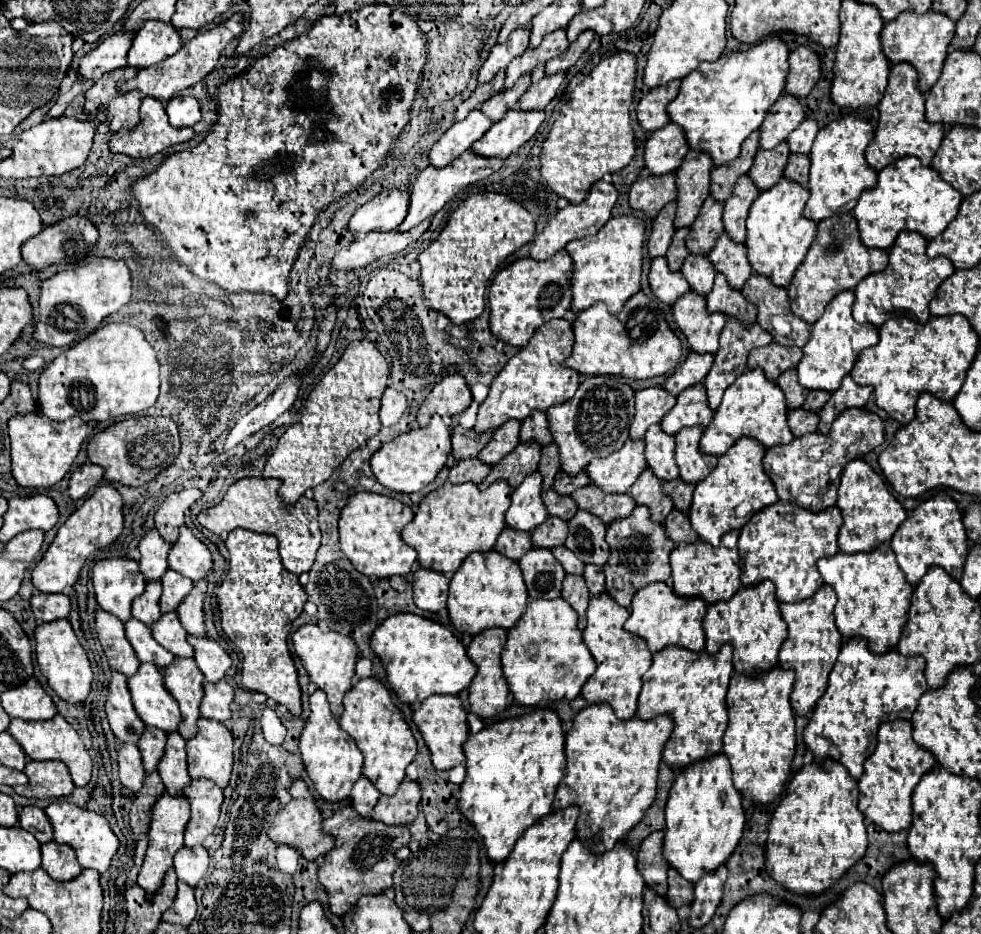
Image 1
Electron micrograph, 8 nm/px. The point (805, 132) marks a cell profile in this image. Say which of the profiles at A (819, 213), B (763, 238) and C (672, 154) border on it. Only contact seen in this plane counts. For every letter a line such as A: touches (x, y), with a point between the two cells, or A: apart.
A: touches (813, 140)
B: apart
C: apart

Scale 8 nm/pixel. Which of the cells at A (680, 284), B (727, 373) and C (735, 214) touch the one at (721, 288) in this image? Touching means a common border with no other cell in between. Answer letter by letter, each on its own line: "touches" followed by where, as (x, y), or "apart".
A: apart
B: touches (741, 321)
C: apart

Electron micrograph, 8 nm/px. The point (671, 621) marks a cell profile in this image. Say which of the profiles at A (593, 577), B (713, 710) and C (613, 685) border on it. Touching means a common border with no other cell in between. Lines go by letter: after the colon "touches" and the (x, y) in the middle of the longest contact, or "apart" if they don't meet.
A: apart
B: touches (679, 646)
C: touches (636, 634)

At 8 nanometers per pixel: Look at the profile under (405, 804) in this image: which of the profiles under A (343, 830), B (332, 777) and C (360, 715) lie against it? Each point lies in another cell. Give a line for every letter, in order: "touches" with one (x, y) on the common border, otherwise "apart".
A: touches (386, 824)
B: apart
C: touches (395, 791)

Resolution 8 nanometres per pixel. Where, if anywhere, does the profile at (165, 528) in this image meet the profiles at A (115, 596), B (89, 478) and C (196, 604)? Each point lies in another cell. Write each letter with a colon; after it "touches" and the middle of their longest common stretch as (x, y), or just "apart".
A: apart
B: apart
C: apart

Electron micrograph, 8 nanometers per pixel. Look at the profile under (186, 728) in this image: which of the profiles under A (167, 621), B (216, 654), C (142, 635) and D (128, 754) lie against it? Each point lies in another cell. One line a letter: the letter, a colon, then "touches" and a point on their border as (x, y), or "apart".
A: touches (184, 658)
B: touches (199, 669)
C: touches (169, 664)
D: apart

